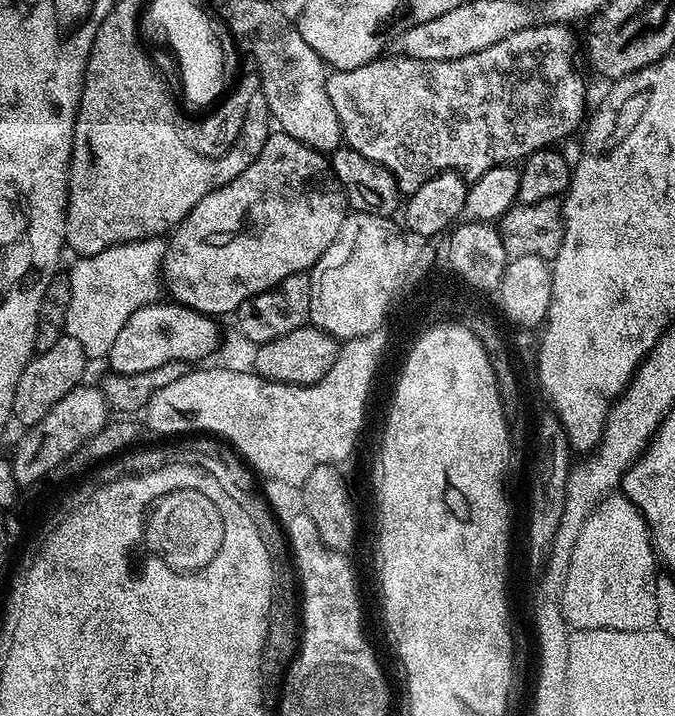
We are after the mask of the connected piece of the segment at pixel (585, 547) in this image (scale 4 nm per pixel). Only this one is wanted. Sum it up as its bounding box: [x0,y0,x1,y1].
[560,494,658,630]

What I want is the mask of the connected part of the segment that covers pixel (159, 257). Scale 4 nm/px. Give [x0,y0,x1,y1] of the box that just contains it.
[64,238,165,357]

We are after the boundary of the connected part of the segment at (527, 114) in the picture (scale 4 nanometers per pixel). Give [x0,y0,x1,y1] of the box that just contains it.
[326,22,586,194]

